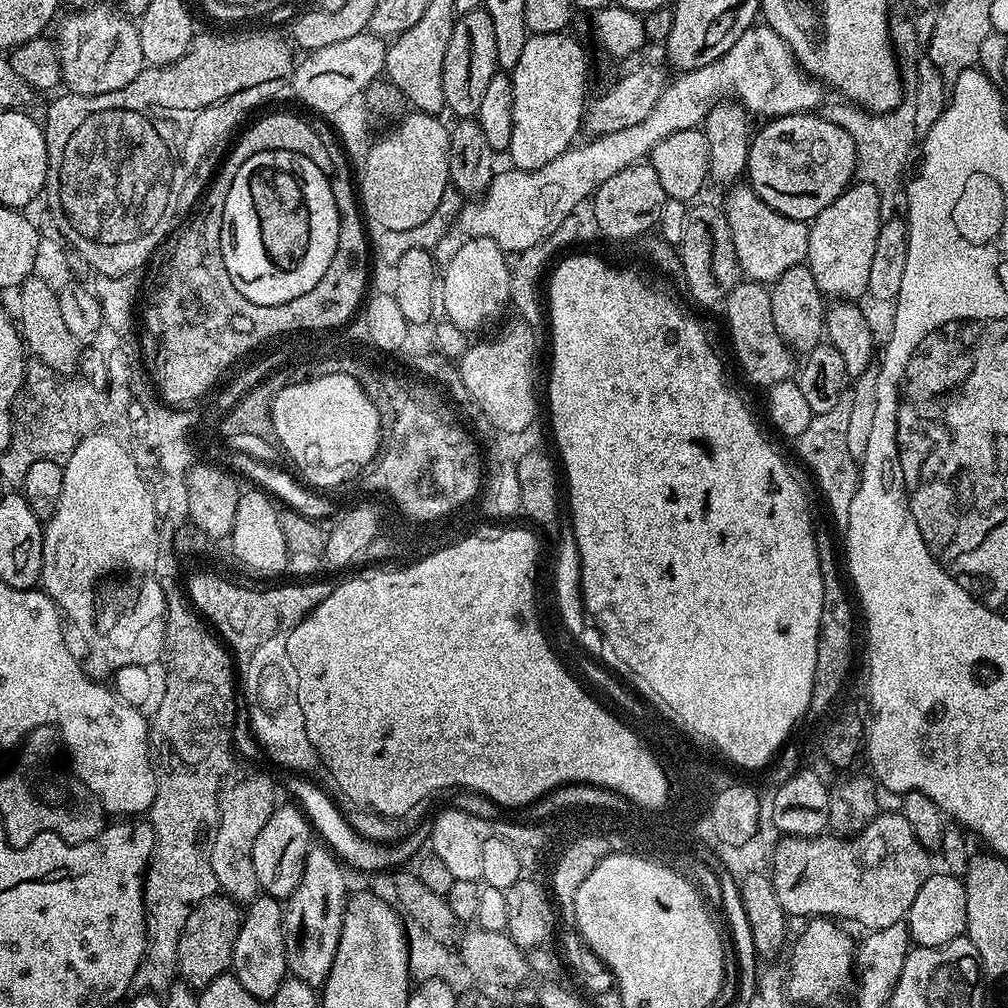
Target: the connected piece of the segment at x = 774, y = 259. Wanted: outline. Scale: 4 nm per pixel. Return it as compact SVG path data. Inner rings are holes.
M751 186L740 187L733 187L729 191L733 192L722 202L722 209L729 222L741 273L749 281L768 286L782 278L786 270L807 261L809 225L795 221L794 218L784 217L771 209L766 202L760 200Z

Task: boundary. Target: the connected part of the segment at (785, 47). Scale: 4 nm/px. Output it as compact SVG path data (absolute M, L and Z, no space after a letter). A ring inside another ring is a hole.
M760 22L746 30L738 42L722 58L710 62L701 68L695 68L693 72L680 72L677 80L667 85L663 94L658 98L654 110L638 122L638 126L626 126L626 130L614 130L605 136L597 136L589 139L589 144L577 143L575 146L567 148L554 162L542 166L533 172L523 172L522 169L513 167L512 172L497 171L489 186L475 202L465 203L464 209L460 211L458 217L458 228L465 232L464 236L492 239L497 246L502 248L505 253L519 254L525 252L530 246L542 242L562 222L566 222L568 216L573 215L580 203L587 201L595 193L596 189L606 182L606 178L614 178L618 170L626 170L630 166L647 161L651 157L654 146L662 142L670 134L678 134L682 130L700 128L712 105L721 99L723 92L733 92L735 99L748 109L749 113L756 112L762 118L773 118L796 113L811 113L819 109L822 104L820 92L822 88L817 81L813 80L799 62L794 58L790 46L777 32L768 27L767 24Z

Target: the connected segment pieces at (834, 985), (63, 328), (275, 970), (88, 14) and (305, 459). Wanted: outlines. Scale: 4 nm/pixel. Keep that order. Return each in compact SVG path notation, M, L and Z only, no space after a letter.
M812 918L807 921L792 948L792 969L786 977L786 992L800 1004L828 1004L847 984L854 980L854 940L832 918Z
M35 274L29 276L20 285L18 295L18 326L21 339L29 353L46 367L60 375L70 376L78 362L80 342L70 334L60 311L58 292L49 281L40 279Z
M260 894L243 909L230 972L238 978L238 982L242 982L242 986L246 986L249 994L254 994L254 998L270 1002L274 994L278 994L278 986L282 986L289 975L284 941L284 904L281 901Z
M95 4L69 11L68 17L59 21L60 33L54 36L61 81L68 92L83 96L124 89L146 67L137 25L115 7Z
M333 378L315 380L304 388L287 388L284 396L273 405L274 430L277 431L279 447L283 455L285 452L296 463L295 471L313 489L332 490L328 488L346 483L359 468L367 464L369 467L375 461L382 447L382 412L379 408L372 413L372 404L367 404L363 398L362 389L356 388L353 380Z

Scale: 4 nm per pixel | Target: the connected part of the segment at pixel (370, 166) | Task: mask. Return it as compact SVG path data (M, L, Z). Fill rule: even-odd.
M409 111L403 119L393 123L362 157L364 169L358 172L358 199L363 215L371 223L373 220L377 229L402 231L422 226L426 218L438 210L442 194L449 191L450 128L440 119L439 115L430 112Z

